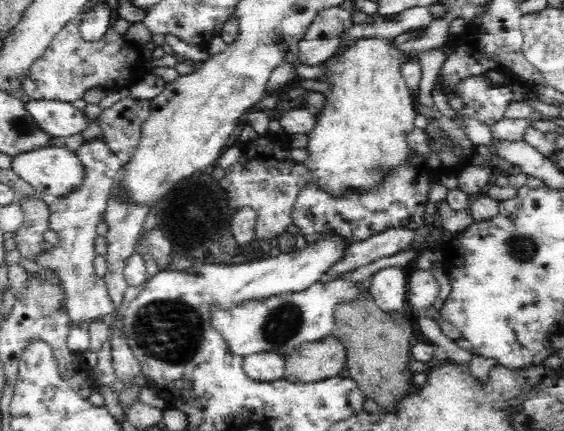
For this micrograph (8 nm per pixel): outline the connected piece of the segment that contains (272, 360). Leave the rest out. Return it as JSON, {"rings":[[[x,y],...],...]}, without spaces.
{"rings":[[[275,351],[253,353],[243,358],[243,370],[256,382],[271,382],[284,378],[285,356]]]}

